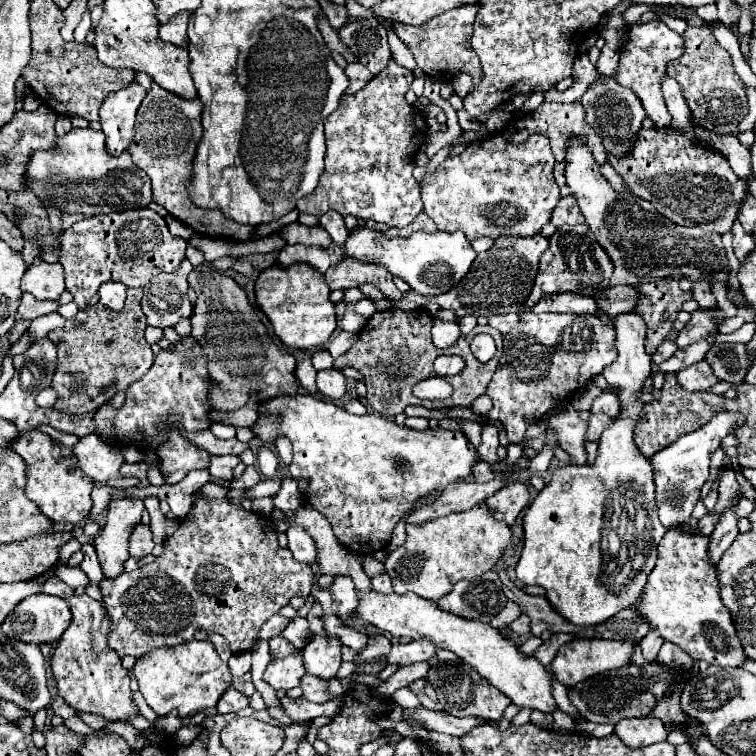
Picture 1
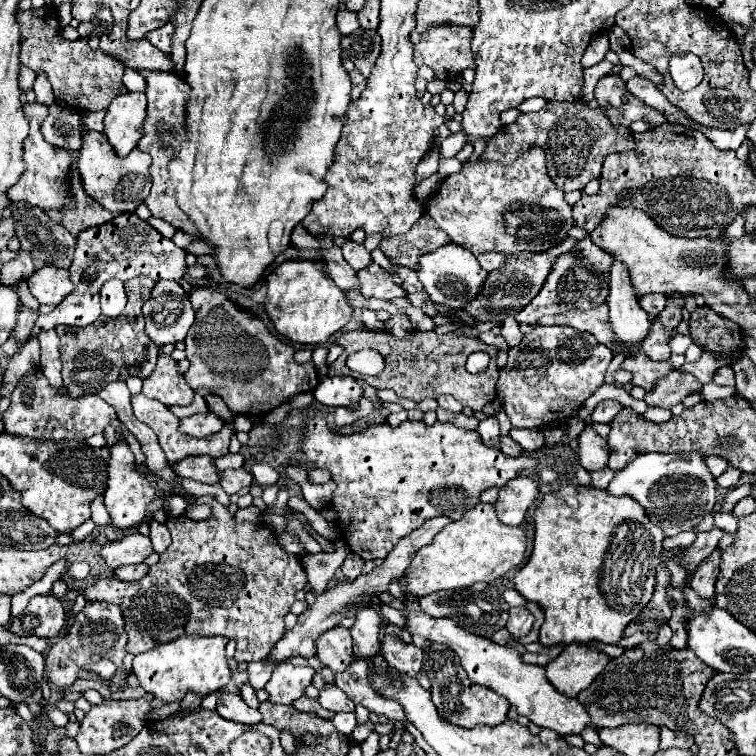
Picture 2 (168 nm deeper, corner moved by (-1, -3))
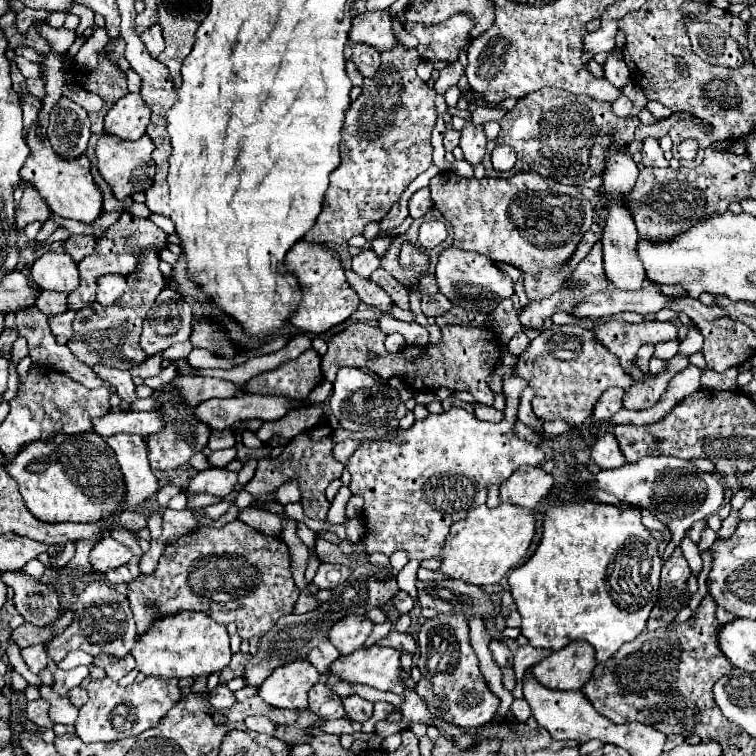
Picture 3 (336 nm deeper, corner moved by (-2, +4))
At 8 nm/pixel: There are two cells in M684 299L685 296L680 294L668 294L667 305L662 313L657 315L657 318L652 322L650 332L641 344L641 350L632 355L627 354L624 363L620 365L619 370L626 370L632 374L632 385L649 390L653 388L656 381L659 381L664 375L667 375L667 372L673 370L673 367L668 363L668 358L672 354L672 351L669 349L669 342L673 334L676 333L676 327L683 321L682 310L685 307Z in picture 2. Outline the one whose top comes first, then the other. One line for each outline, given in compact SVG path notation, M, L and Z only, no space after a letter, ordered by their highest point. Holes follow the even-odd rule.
M668 294L665 309L652 322L650 332L641 344L641 351L652 361L666 361L672 354L669 342L676 333L676 327L683 321L684 299L685 296L680 294Z
M639 350L635 354L627 354L619 370L626 370L632 374L632 385L649 390L653 388L656 381L673 370L673 367L670 366L668 360L652 361L644 354L644 351Z

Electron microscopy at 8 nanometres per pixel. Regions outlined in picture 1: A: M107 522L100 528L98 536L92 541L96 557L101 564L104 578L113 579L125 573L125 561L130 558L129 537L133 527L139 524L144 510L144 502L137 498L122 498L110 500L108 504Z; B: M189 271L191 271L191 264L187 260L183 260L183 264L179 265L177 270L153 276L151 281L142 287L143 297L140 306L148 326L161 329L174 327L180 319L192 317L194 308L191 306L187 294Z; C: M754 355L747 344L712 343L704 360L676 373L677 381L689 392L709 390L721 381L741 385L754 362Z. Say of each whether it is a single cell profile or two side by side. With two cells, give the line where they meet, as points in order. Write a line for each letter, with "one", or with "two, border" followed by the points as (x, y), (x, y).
A: one
B: one
C: two, border (704, 360), (708, 363), (714, 375), (721, 380)

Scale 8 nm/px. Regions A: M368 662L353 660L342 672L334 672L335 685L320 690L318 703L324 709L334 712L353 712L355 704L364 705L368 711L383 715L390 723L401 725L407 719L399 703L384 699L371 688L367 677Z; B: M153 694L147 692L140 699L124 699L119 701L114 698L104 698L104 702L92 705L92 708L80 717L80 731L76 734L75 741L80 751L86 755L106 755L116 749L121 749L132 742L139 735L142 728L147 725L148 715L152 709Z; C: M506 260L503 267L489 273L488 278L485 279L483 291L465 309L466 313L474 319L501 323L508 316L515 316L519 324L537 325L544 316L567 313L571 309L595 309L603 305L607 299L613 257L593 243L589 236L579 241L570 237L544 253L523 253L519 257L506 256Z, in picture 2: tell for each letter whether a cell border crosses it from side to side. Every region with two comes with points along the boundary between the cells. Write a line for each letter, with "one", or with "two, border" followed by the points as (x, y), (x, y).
A: two, border (335, 686), (345, 694), (355, 703)
B: one
C: two, border (577, 241), (570, 250), (562, 254), (555, 261), (540, 290), (515, 315)

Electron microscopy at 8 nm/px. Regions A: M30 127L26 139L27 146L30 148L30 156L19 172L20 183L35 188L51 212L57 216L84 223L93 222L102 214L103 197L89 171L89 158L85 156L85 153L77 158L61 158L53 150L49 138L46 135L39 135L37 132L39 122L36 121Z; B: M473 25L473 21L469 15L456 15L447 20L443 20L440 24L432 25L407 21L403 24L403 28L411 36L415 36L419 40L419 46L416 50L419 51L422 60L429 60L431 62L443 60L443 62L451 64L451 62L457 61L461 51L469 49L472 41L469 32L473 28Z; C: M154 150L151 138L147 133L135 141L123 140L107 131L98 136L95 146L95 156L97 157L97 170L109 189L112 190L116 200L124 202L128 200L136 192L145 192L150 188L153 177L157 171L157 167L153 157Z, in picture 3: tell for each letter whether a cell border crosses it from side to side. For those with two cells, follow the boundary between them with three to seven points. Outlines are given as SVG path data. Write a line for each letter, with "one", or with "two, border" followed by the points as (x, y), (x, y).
A: one
B: one
C: one

